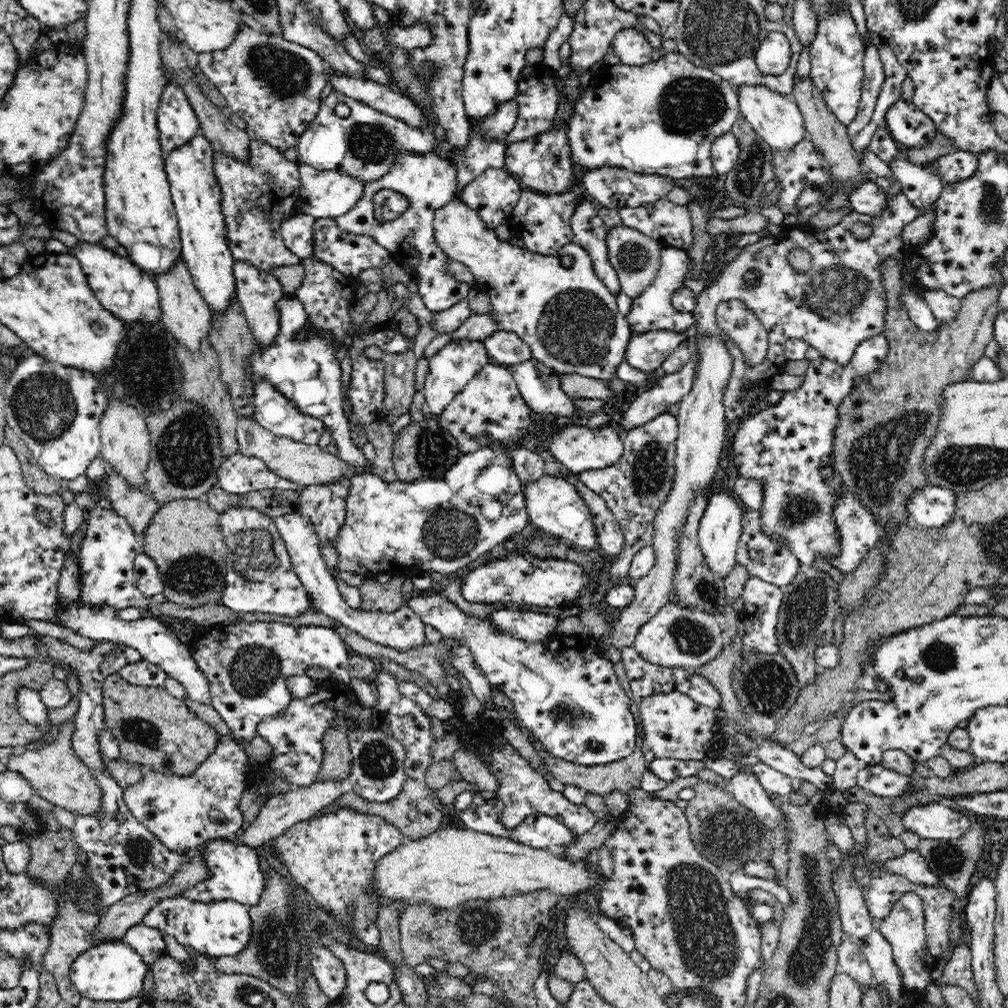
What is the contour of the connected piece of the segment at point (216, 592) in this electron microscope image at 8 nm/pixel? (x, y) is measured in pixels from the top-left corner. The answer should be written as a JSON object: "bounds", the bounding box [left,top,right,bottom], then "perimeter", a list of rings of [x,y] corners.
{"bounds":[142,499,228,607],"perimeter":[[[176,499],[162,503],[150,520],[150,526],[142,539],[143,552],[154,559],[163,583],[163,594],[168,601],[184,607],[204,607],[206,604],[220,604],[226,588],[228,547],[224,533],[220,531],[220,513],[216,512],[205,499]]]}

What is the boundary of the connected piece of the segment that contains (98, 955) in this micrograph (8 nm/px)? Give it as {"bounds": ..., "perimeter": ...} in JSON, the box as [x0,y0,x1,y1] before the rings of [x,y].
{"bounds":[70,939,150,1002],"perimeter":[[[120,939],[102,941],[84,951],[70,968],[70,980],[82,997],[104,1002],[124,1002],[136,997],[150,966],[129,945]]]}

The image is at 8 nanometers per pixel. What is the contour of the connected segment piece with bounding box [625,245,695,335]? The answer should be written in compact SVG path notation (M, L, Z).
M663 245L661 250L660 270L654 278L653 284L633 300L630 313L625 317L631 331L638 335L654 330L670 330L671 332L687 333L695 324L694 316L688 312L678 312L672 306L672 295L675 290L682 289L685 285L686 273L690 257L684 247Z

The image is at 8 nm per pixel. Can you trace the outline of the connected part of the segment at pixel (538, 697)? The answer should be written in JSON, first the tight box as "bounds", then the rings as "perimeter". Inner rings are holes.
{"bounds":[407,590,636,767],"perimeter":[[[440,590],[433,595],[422,594],[407,599],[407,605],[419,616],[421,622],[433,626],[443,638],[457,640],[474,656],[475,664],[482,666],[489,684],[500,686],[514,704],[513,711],[518,714],[521,725],[530,730],[543,747],[554,757],[592,767],[616,762],[632,754],[636,748],[636,706],[620,686],[613,663],[602,658],[601,642],[586,635],[563,636],[552,633],[541,641],[518,639],[508,632],[492,625],[490,616],[476,616],[464,613],[456,603],[452,603]]]}

